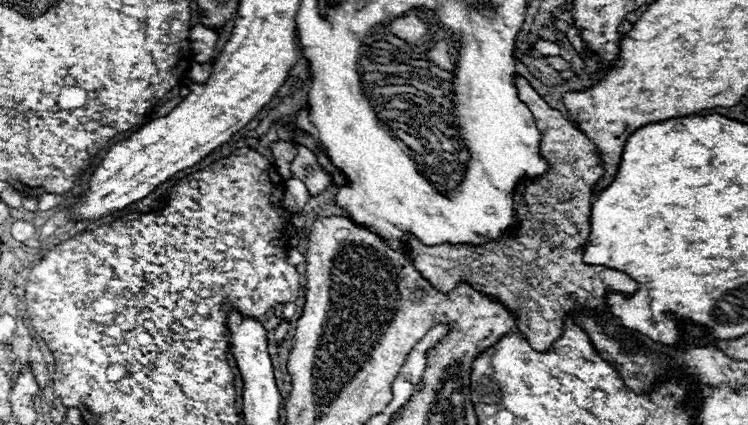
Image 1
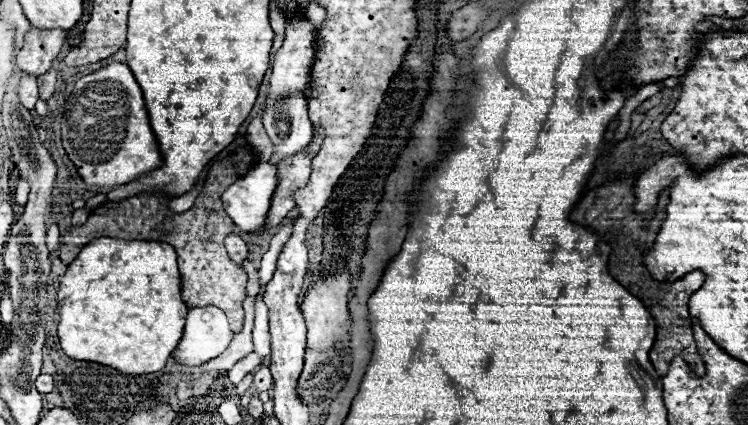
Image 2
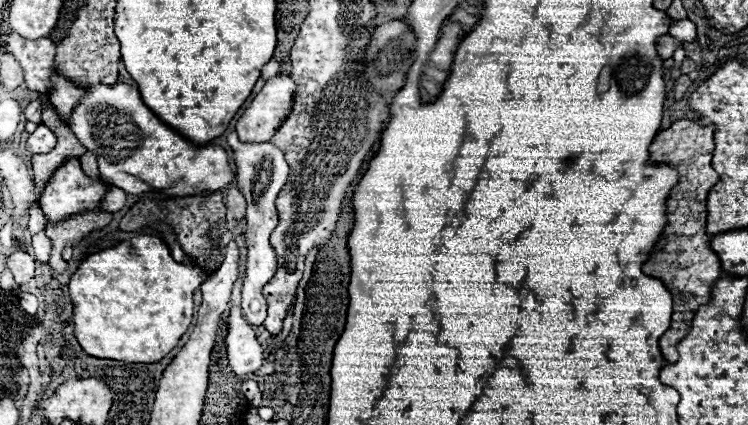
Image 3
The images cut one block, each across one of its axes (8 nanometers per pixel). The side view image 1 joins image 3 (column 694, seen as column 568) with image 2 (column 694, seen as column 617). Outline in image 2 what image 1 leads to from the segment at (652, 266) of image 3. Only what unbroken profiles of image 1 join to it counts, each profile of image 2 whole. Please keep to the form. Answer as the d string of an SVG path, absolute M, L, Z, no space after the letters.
M626 176L622 180L608 184L608 190L604 196L600 196L600 200L588 202L588 198L586 198L584 202L580 202L574 208L574 220L582 226L588 226L590 230L600 232L610 242L610 246L612 246L612 254L610 254L610 262L608 262L610 274L628 292L632 292L636 298L640 298L644 302L644 306L652 312L652 316L656 318L658 332L656 332L656 342L650 350L650 360L652 360L656 372L660 376L664 376L668 372L670 360L676 356L682 356L688 364L692 364L692 370L696 374L704 374L704 360L698 354L698 348L696 348L696 342L692 336L688 300L704 284L706 276L700 270L688 272L684 278L680 278L676 282L656 282L650 276L650 272L646 270L642 254L646 254L650 250L650 246L652 246L652 242L654 242L654 238L656 238L664 218L666 218L668 188L660 192L658 204L656 204L654 212L650 214L650 220L646 220L644 214L634 210L634 182L636 182L636 176Z

